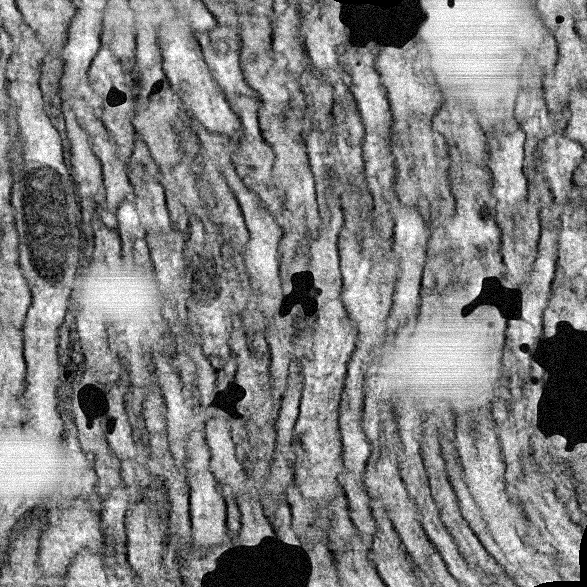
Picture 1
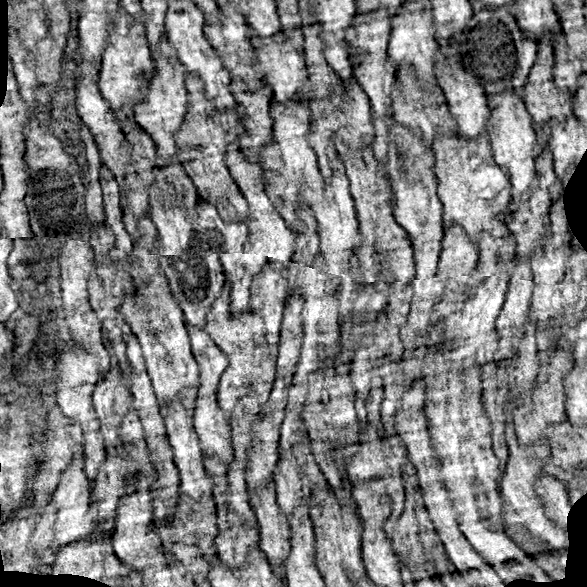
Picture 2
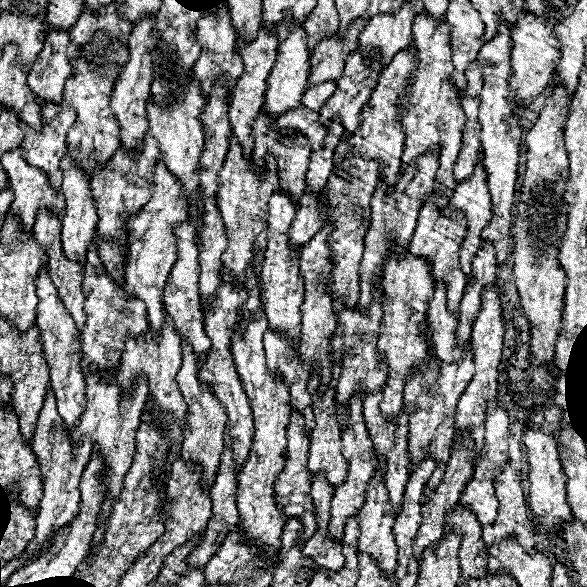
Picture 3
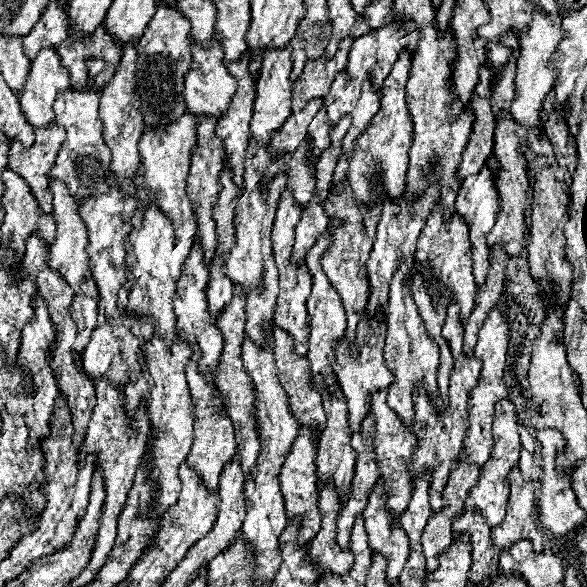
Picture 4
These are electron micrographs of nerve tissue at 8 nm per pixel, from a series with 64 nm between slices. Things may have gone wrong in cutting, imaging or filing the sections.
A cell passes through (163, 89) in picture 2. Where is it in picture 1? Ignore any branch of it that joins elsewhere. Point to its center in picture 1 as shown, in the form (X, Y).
(161, 123)

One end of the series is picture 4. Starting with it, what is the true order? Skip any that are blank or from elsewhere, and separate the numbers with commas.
4, 3, 1, 2

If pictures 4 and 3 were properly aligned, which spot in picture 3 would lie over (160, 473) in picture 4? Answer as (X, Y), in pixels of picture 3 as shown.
(150, 483)

